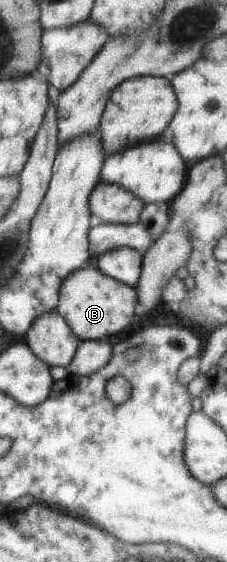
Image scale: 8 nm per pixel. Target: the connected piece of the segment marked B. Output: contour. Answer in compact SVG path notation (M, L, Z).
M93 265L75 269L60 285L60 297L55 311L64 315L70 331L80 341L105 339L132 324L132 317L137 309L136 291L129 285L120 283L104 275Z

